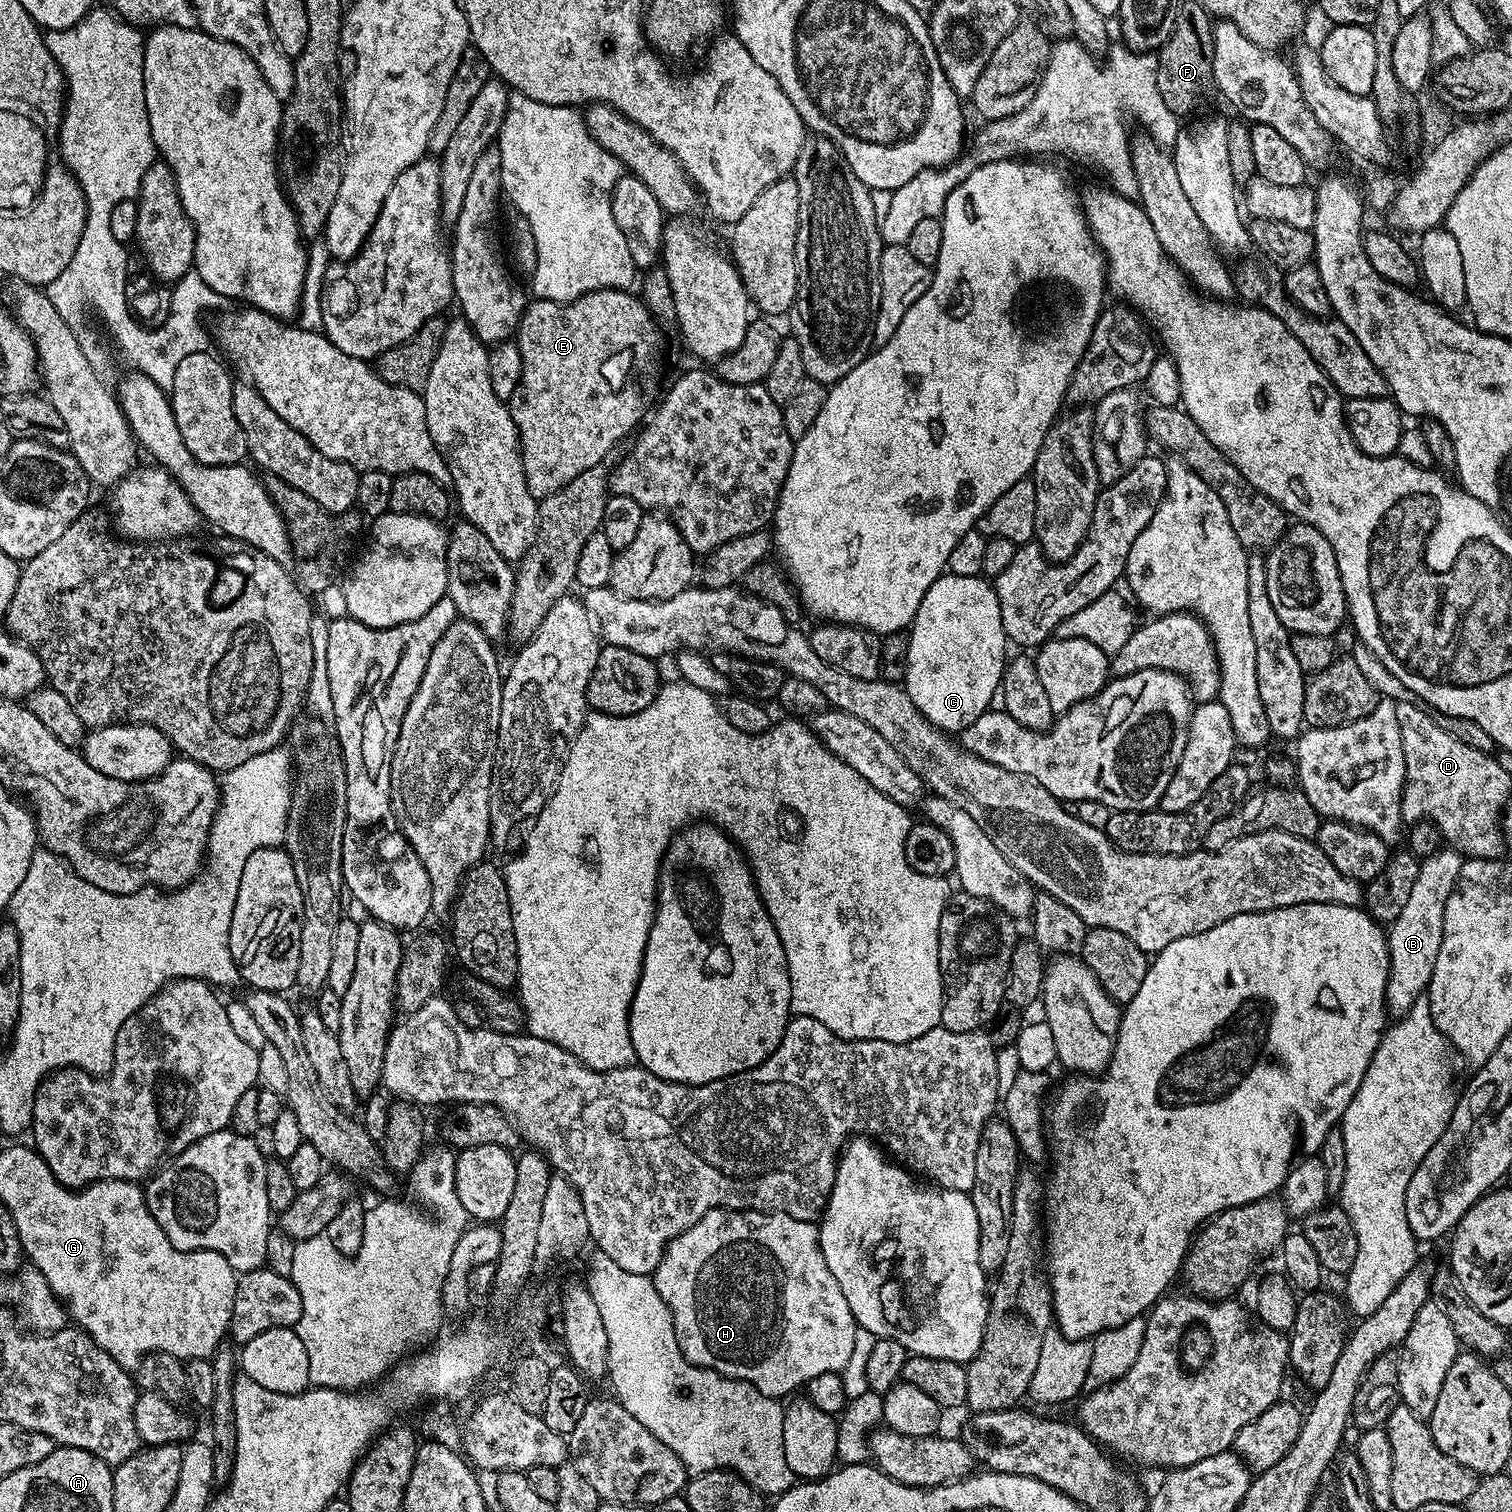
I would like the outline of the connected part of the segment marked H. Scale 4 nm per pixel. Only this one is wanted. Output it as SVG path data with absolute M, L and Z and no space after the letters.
M715 1208L669 1242L656 1267L654 1283L672 1312L672 1330L681 1354L699 1368L745 1380L762 1394L784 1398L795 1388L803 1389L818 1374L843 1373L850 1362L858 1325L842 1286L822 1258L820 1230L813 1221L790 1218L785 1212Z

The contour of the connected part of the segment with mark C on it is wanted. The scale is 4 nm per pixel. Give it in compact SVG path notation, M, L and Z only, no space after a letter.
M951 574L939 576L934 582L934 586L930 586L930 590L926 590L926 598L922 598L922 606L918 606L918 614L911 622L910 635L908 637L908 665L906 666L906 674L904 675L902 686L907 690L910 702L914 702L914 706L918 706L920 713L935 728L941 728L942 731L949 734L959 734L963 732L966 726L970 726L975 722L982 713L989 711L993 707L992 699L995 696L997 699L1000 692L1000 679L1004 677L1006 663L1004 651L1007 648L1010 648L1010 641L1002 626L1002 610L998 606L995 587L987 579L980 576L953 576Z

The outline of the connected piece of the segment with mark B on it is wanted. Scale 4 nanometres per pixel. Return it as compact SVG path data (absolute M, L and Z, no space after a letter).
M1451 846L1441 847L1440 851L1435 852L1430 858L1420 861L1420 869L1418 870L1418 878L1414 878L1414 887L1410 890L1410 895L1406 902L1406 907L1403 908L1402 914L1398 914L1398 918L1387 929L1386 935L1388 937L1388 981L1386 982L1386 998L1384 1003L1393 1017L1399 1018L1406 1014L1406 1010L1410 1010L1410 1006L1414 1006L1414 1002L1418 1002L1418 998L1425 995L1428 991L1428 983L1434 974L1434 962L1438 958L1438 946L1442 946L1442 918L1446 914L1446 902L1450 898L1450 894L1456 889L1456 883L1460 881L1460 871L1464 865L1465 857L1457 852Z

